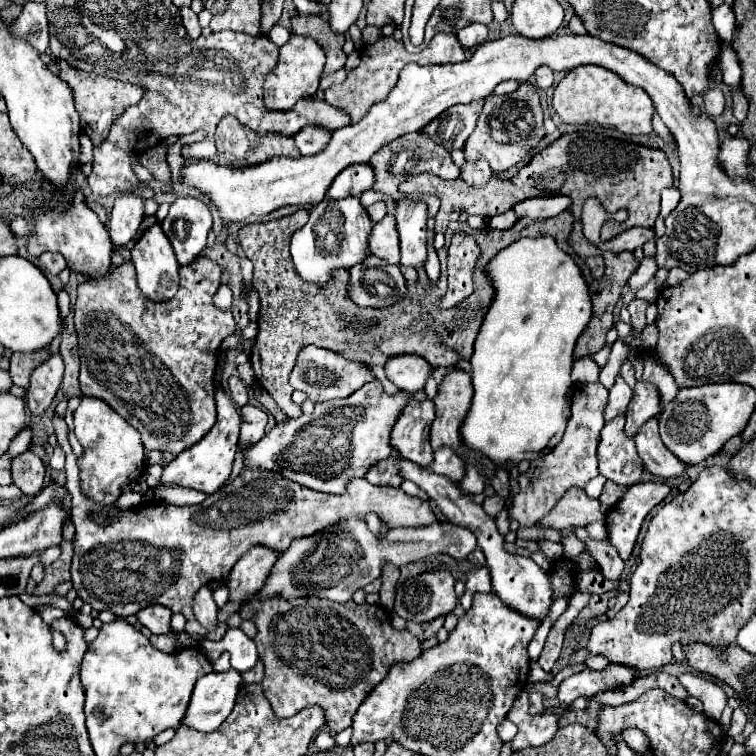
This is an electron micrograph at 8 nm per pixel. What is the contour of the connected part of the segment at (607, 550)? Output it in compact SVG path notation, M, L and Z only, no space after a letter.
M577 529L577 537L585 543L585 551L595 559L601 573L611 581L619 581L619 575L623 571L623 559L619 559L619 553L615 551L615 547L611 547L607 539L603 541L593 539L587 533L587 529Z

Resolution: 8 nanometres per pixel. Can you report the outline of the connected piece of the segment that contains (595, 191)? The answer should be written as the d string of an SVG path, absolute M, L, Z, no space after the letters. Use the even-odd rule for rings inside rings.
M577 131L571 135L561 135L557 141L553 141L549 147L539 151L525 167L517 171L511 179L499 179L493 175L485 187L475 189L467 185L461 177L455 181L439 179L431 173L419 173L409 179L405 179L399 185L401 193L415 195L415 193L433 193L441 199L441 209L435 215L435 233L445 233L449 223L449 213L455 209L465 207L467 215L479 215L479 217L493 217L499 213L509 211L515 203L521 203L531 197L549 197L549 195L569 195L573 199L571 213L575 217L575 227L569 235L569 245L575 249L575 253L585 261L591 275L595 279L603 277L605 265L601 263L601 251L597 245L589 243L583 237L582 225L579 220L583 201L587 197L597 197L607 213L615 213L617 209L627 209L629 219L625 223L605 221L601 229L601 241L609 241L615 235L641 225L641 227L653 227L657 213L659 213L659 199L661 191L665 187L673 187L673 175L671 165L663 151L649 149L637 143L611 139L605 135L597 135L593 131Z

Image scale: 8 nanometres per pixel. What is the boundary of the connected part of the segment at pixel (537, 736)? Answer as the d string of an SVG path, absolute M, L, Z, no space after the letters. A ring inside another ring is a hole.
M527 691L519 693L511 711L507 713L509 721L515 721L519 727L515 739L513 739L513 751L527 749L527 747L539 747L553 739L553 735L559 729L559 715L557 713L541 713L541 715L529 715L529 701Z

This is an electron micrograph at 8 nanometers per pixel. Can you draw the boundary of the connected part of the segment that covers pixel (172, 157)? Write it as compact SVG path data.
M197 133L197 135L187 135L187 137L181 137L177 143L173 143L173 145L167 149L167 163L169 163L169 169L171 169L171 173L173 173L173 179L177 179L181 165L185 165L185 159L183 159L183 155L181 155L181 147L187 145L187 143L193 143L193 141L201 141L201 139L203 139L201 133Z

